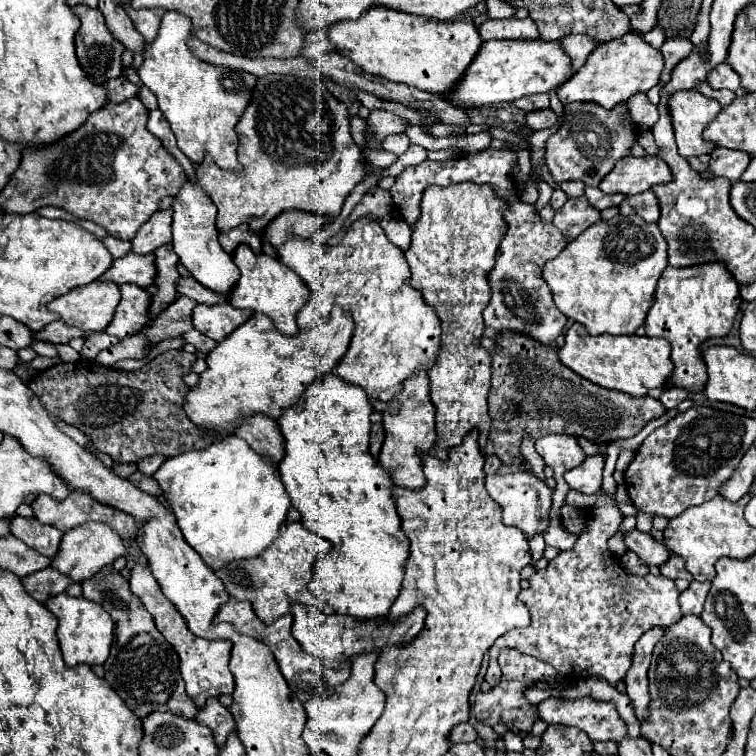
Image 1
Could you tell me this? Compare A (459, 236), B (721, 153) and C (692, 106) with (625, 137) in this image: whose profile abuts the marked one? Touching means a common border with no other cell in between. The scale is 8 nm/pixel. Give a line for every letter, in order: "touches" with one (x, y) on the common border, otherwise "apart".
A: apart
B: apart
C: apart

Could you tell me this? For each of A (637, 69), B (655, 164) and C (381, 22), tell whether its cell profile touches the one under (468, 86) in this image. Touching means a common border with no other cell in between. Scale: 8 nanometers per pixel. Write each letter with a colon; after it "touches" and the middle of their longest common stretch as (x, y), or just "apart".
A: touches (567, 80)
B: apart
C: touches (465, 69)

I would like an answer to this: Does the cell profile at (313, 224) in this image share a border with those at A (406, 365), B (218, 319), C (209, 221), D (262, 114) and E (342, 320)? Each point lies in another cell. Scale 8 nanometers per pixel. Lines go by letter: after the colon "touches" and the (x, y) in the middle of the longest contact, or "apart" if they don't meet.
A: touches (292, 236)
B: apart
C: apart
D: touches (297, 209)
E: apart

